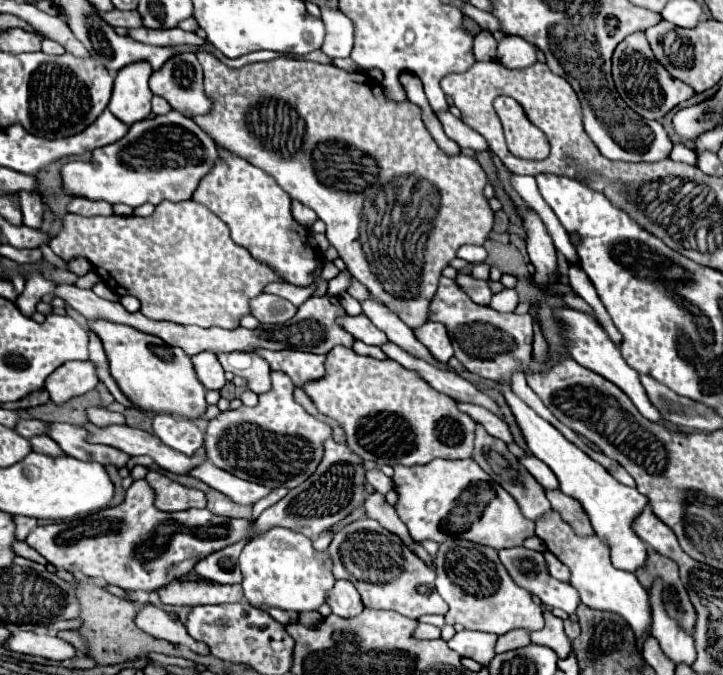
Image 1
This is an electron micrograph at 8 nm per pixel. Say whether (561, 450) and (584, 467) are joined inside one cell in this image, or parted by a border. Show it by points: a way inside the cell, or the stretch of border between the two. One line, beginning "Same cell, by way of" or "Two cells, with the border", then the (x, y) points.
Same cell, by way of (573, 458)

